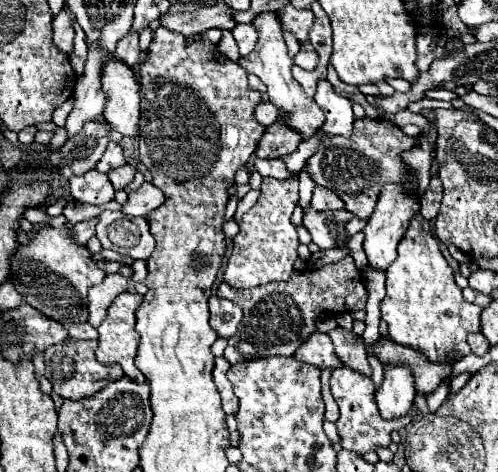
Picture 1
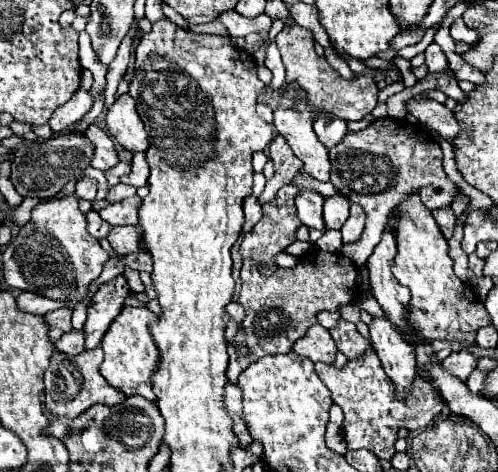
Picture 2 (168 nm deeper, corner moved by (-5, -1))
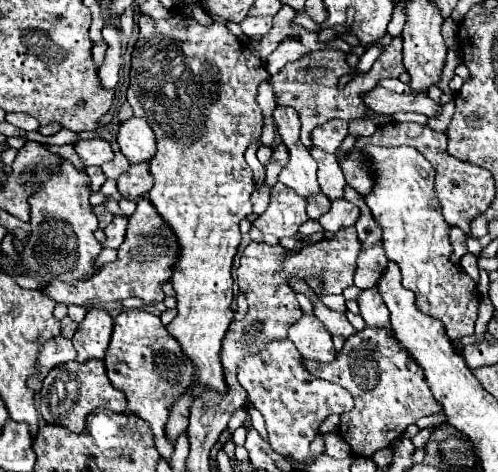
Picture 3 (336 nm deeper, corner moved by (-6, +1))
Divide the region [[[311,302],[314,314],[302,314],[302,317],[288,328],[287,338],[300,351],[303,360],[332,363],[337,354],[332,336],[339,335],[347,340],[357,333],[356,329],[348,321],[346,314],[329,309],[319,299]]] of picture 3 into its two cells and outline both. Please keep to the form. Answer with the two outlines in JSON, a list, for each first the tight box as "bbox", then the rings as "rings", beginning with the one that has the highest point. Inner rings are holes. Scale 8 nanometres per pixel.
[{"bbox":[311,299,357,340],"rings":[[[319,299],[311,300],[311,302],[314,306],[314,315],[323,323],[323,327],[326,327],[326,330],[330,332],[330,336],[339,335],[342,339],[347,340],[353,337],[354,333],[357,333],[346,318],[346,314],[329,309]]]},{"bbox":[287,314,337,364],"rings":[[[302,314],[288,328],[287,338],[300,351],[303,360],[328,364],[336,357],[337,352],[330,332],[314,314]]]}]

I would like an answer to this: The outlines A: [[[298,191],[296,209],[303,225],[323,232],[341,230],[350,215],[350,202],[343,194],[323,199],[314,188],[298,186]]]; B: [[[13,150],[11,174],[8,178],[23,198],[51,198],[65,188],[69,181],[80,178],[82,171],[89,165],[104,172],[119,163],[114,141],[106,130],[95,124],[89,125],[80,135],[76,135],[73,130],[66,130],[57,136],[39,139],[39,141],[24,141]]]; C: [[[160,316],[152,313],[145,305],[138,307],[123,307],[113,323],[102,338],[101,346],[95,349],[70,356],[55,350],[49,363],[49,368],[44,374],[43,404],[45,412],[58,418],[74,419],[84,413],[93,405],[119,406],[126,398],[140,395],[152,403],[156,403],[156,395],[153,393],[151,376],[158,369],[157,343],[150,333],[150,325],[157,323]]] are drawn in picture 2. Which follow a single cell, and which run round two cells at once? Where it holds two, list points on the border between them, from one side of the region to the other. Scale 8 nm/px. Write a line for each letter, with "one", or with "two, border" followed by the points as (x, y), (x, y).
A: two, border (323, 199), (321, 216), (326, 228)
B: two, border (83, 133), (92, 147), (91, 164)
C: two, border (100, 346), (103, 350), (103, 360), (99, 365), (100, 374), (126, 397)

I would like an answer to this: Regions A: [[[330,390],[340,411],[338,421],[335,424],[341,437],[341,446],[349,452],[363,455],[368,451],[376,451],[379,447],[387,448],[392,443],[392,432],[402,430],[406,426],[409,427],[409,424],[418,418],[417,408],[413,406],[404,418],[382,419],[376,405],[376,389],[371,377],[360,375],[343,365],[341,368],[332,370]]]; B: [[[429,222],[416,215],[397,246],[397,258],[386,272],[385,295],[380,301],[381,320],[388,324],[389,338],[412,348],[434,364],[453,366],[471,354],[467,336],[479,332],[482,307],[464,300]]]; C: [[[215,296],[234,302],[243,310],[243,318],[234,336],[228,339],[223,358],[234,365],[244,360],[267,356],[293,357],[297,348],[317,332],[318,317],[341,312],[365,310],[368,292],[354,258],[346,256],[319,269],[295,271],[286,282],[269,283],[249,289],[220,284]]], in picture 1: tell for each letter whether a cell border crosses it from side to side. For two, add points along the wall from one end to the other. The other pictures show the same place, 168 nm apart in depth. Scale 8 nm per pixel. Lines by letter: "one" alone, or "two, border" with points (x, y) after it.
A: one
B: one
C: one

